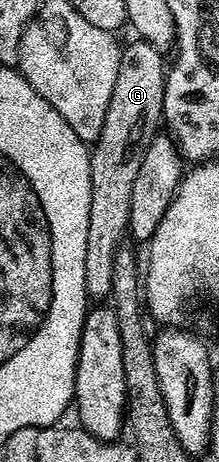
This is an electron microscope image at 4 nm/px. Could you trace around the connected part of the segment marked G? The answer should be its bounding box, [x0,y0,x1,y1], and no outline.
[85,39,167,303]

